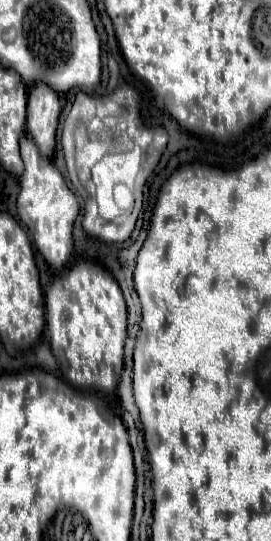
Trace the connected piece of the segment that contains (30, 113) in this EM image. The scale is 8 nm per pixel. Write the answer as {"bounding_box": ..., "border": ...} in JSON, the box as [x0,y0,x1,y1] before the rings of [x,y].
{"bounding_box":[27,82,61,158],"border":[[[37,82],[29,90],[27,104],[27,132],[35,138],[41,154],[49,158],[55,148],[55,132],[61,114],[59,96],[45,82]]]}

